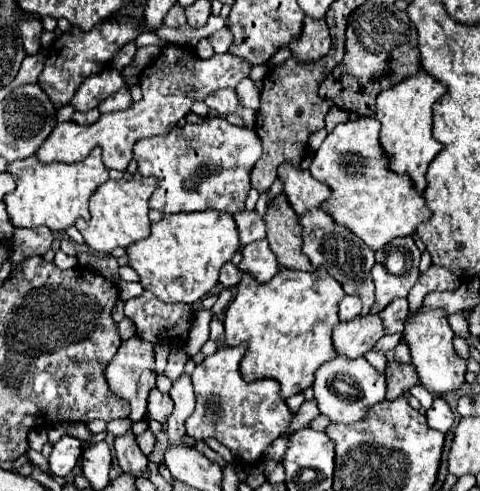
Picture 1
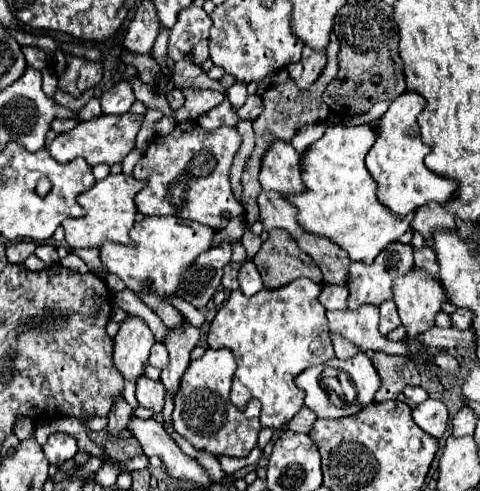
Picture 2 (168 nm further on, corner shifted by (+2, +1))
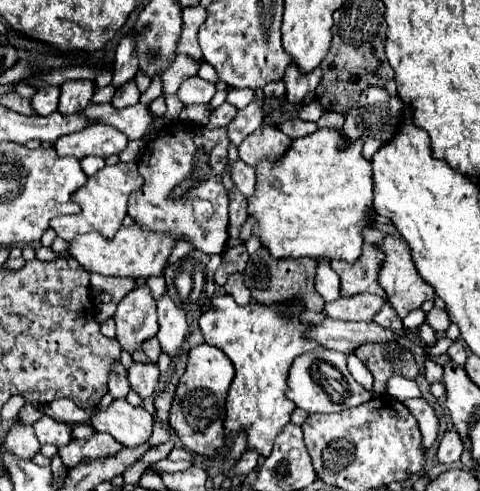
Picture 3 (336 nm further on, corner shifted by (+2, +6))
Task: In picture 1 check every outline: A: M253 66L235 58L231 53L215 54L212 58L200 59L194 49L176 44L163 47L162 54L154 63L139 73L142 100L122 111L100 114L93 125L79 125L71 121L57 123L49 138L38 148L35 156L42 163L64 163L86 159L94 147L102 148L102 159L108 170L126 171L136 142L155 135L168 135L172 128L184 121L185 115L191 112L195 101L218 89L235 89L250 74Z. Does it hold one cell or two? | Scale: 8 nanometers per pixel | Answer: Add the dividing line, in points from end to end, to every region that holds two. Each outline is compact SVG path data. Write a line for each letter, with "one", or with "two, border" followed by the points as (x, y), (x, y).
A: one

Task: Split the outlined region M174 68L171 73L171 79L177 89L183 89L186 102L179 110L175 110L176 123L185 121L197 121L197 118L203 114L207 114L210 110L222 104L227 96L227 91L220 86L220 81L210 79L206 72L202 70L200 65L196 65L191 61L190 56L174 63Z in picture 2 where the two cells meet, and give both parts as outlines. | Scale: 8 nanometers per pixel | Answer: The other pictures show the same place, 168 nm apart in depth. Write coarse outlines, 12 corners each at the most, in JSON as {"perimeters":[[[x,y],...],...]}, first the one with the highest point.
{"perimeters":[[[190,56],[174,64],[177,89],[212,89],[227,96],[220,81],[210,79]],[[183,89],[186,102],[176,123],[197,118],[222,104],[212,89]]]}

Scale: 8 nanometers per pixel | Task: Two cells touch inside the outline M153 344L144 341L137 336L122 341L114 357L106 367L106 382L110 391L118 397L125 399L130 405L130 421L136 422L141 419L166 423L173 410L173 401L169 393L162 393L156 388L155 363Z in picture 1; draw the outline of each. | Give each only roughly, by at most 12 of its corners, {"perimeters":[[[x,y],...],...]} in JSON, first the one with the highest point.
{"perimeters":[[[122,341],[106,367],[110,391],[146,419],[156,388],[152,343]],[[155,388],[147,399],[146,419],[166,423],[173,410],[169,393]]]}

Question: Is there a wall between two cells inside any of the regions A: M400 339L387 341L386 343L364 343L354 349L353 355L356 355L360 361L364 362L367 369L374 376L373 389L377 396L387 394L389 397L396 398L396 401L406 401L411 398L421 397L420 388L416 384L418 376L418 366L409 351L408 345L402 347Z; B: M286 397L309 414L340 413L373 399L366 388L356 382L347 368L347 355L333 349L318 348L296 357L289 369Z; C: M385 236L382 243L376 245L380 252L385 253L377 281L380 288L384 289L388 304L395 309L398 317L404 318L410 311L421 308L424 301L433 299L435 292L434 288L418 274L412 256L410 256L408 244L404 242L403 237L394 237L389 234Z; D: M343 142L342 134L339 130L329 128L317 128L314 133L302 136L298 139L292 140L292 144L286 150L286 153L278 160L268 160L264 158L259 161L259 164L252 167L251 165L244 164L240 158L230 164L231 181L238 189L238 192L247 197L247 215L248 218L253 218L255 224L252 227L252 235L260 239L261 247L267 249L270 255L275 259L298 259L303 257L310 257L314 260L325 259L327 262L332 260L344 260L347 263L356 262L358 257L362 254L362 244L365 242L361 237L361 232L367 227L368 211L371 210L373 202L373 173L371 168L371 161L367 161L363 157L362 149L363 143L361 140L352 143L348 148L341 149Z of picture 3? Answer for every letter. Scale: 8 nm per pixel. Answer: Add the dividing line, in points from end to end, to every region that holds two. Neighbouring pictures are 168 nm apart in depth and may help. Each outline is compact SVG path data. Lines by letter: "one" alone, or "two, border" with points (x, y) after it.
A: two, border (414, 380), (400, 375), (392, 376), (385, 383), (385, 393)
B: one
C: one
D: two, border (254, 167), (254, 191), (247, 197)

